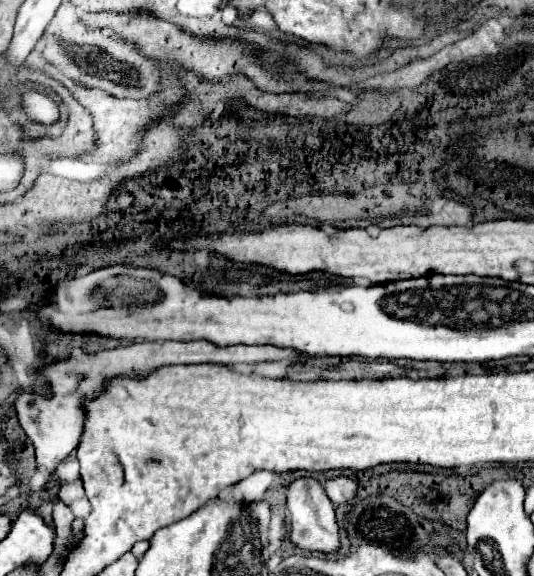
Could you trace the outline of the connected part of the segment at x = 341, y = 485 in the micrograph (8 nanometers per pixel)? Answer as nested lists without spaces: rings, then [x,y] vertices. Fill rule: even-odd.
[[[334,475],[324,481],[324,489],[326,489],[328,497],[332,499],[332,503],[340,505],[340,503],[346,503],[354,497],[358,483],[356,483],[356,479],[348,477],[348,475]]]

